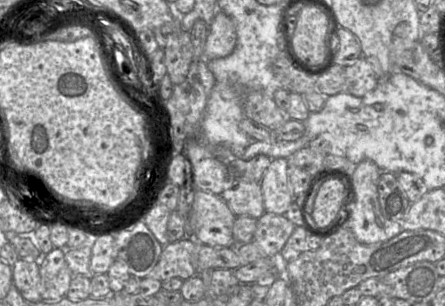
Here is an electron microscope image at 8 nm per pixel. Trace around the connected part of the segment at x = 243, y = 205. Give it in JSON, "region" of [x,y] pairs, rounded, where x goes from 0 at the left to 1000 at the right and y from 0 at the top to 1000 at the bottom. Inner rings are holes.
{"region":[[[530,582],[526,605],[494,641],[528,706],[580,716],[596,696],[589,621],[578,595]]]}

